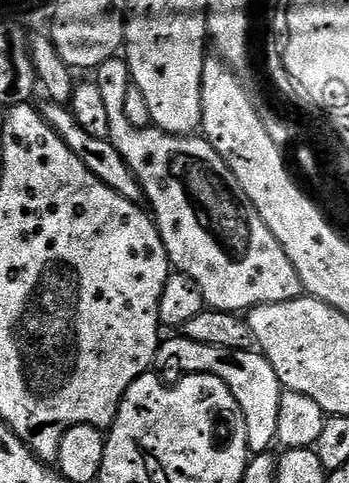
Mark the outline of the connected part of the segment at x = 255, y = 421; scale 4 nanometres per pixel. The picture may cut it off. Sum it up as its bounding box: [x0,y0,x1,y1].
[154,337,284,453]

